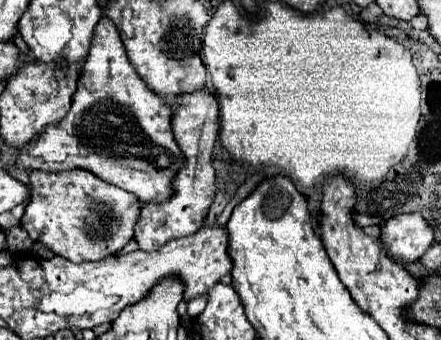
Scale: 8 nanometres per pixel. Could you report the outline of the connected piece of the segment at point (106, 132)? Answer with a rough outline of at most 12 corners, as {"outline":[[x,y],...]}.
{"outline":[[94,28],[70,112],[72,168],[170,198],[170,108]]}

